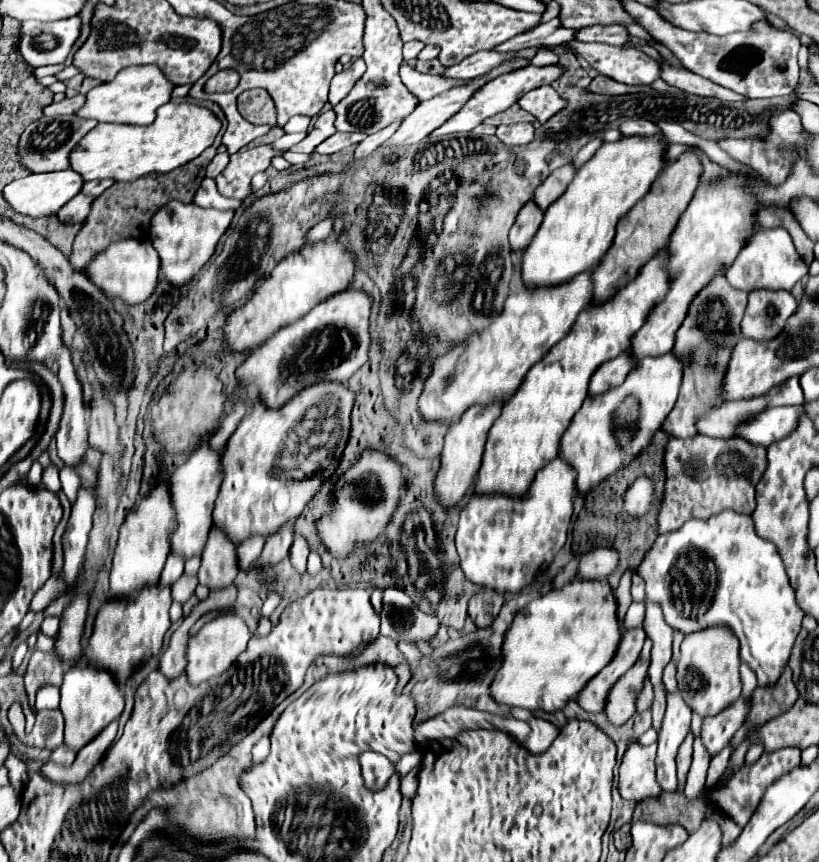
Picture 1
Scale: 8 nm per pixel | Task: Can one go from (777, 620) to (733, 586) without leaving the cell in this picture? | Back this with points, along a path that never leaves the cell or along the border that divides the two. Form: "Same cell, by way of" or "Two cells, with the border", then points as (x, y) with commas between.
Same cell, by way of (756, 603)

